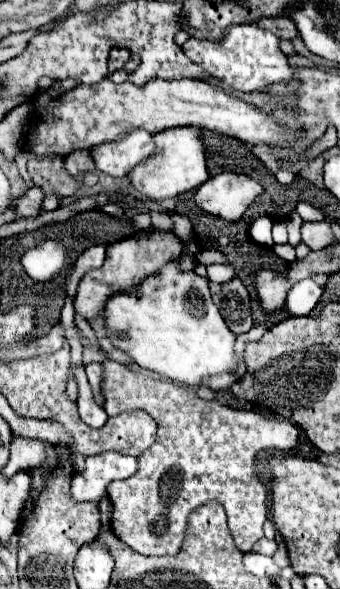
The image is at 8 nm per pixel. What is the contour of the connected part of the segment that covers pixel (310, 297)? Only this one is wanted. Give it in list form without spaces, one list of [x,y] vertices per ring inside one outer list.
[[[311,278],[297,282],[289,290],[287,312],[291,312],[293,316],[307,316],[319,302],[321,294],[323,294],[323,288],[319,284],[315,284]]]

